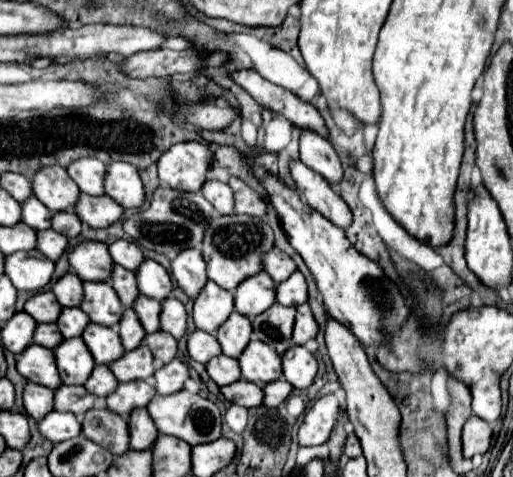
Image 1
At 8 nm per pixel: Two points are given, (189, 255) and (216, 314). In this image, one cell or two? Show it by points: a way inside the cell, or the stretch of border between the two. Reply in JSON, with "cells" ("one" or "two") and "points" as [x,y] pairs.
{"cells":"two","points":[[194,300],[196,299],[196,296],[201,292],[201,289],[207,284],[208,280]]}

